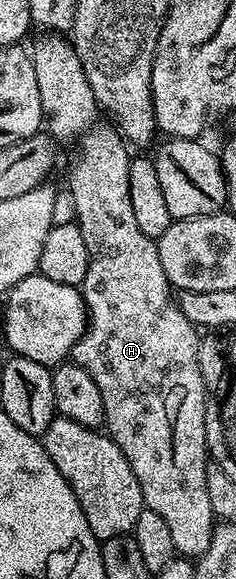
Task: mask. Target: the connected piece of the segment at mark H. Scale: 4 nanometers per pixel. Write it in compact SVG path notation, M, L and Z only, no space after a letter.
M43 33L40 39L32 47L29 47L31 64L37 73L37 89L41 93L41 109L45 116L45 127L52 139L62 141L62 139L79 139L82 135L87 135L79 143L79 152L75 155L75 164L71 167L71 176L67 183L71 186L71 199L75 202L75 215L81 237L85 237L85 245L89 249L89 269L85 273L85 281L81 288L83 293L83 303L87 307L87 329L83 336L73 345L69 356L70 362L81 365L93 377L97 389L101 389L101 401L105 401L105 424L106 434L119 446L121 453L129 461L129 469L133 469L133 477L137 477L137 485L141 485L141 497L146 510L158 513L164 519L165 526L169 528L169 534L173 536L173 545L180 556L188 560L198 560L199 556L209 549L211 533L216 526L217 520L213 513L213 505L209 505L209 489L205 489L205 477L207 476L207 464L209 462L209 452L207 450L207 438L205 437L205 405L207 404L207 392L203 390L203 374L199 368L199 340L193 333L193 325L185 313L181 313L176 296L173 294L171 282L165 277L165 269L161 269L161 257L159 256L159 244L156 240L145 237L141 233L141 228L137 226L137 221L133 217L133 204L129 202L129 165L133 155L129 153L128 144L114 126L99 127L96 131L91 131L91 122L95 119L95 114L100 114L99 103L93 97L93 89L89 85L89 77L85 77L85 69L81 69L81 57L77 57L75 44L70 38L59 33Z

